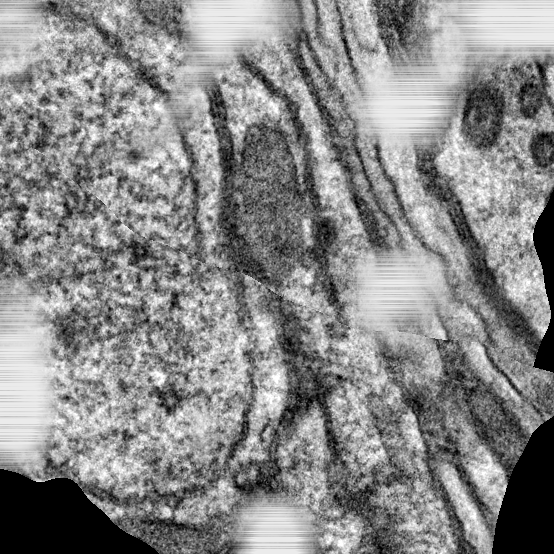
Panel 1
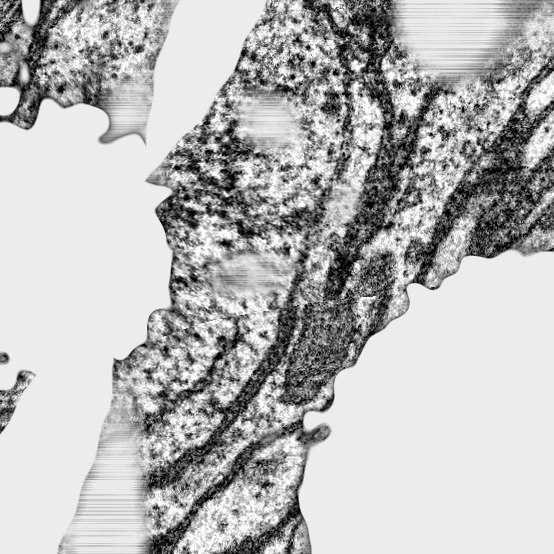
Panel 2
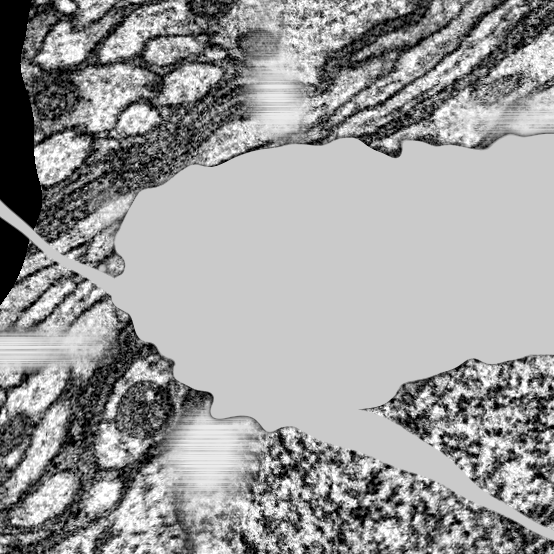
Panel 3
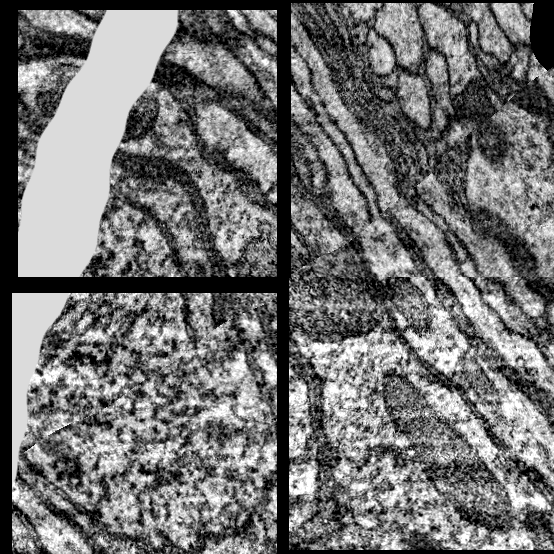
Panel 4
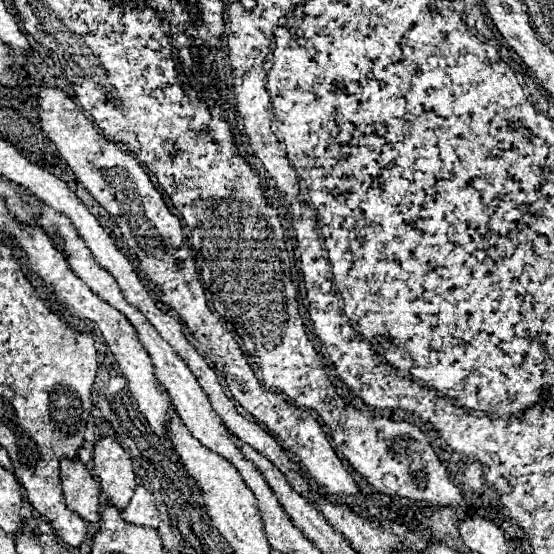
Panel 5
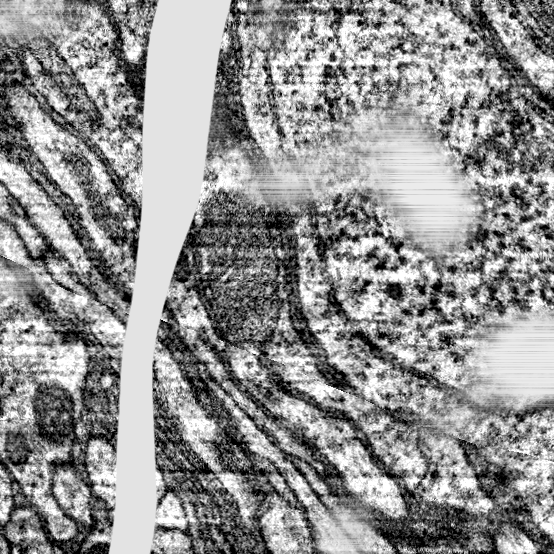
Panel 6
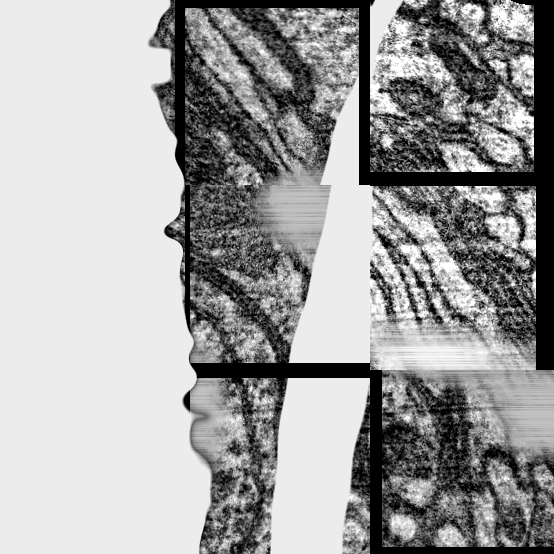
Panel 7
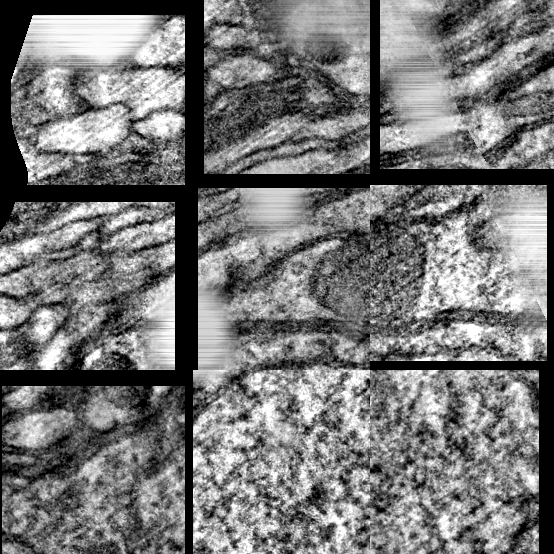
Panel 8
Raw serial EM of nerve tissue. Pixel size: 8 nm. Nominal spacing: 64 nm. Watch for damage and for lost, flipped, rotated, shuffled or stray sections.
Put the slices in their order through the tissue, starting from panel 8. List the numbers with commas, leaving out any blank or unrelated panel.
8, 4, 3, 7, 5, 6, 1, 2

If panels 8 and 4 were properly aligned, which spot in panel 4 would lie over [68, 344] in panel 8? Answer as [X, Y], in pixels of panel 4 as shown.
[86, 37]

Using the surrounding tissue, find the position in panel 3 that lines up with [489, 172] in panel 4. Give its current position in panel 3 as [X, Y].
[293, 54]

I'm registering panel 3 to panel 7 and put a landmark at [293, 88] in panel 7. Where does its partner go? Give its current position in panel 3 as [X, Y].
[333, 72]

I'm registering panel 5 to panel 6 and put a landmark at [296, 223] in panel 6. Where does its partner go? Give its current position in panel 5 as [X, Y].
[296, 232]

